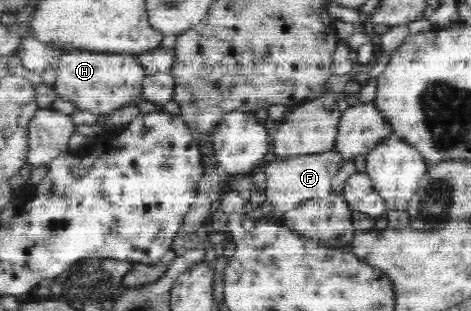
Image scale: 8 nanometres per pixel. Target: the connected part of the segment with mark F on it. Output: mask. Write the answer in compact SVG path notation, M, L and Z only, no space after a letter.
M334 146L331 150L310 155L301 155L286 160L273 160L265 167L267 199L275 203L274 208L288 212L302 203L314 199L323 199L332 193L333 177L341 171L345 162L343 152Z

